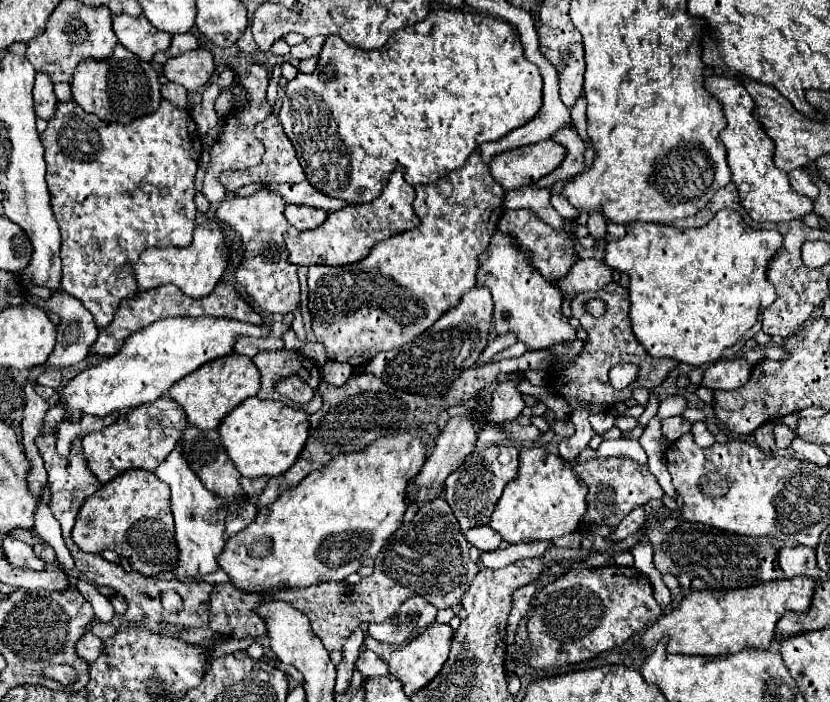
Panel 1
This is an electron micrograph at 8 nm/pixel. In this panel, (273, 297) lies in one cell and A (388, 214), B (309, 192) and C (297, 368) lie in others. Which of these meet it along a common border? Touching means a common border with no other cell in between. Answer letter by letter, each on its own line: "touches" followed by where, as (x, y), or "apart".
A: touches (287, 249)
B: touches (278, 193)
C: apart

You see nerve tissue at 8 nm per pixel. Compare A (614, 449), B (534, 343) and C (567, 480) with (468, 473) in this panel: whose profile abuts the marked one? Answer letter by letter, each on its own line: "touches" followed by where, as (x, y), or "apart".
A: apart
B: apart
C: touches (505, 485)

